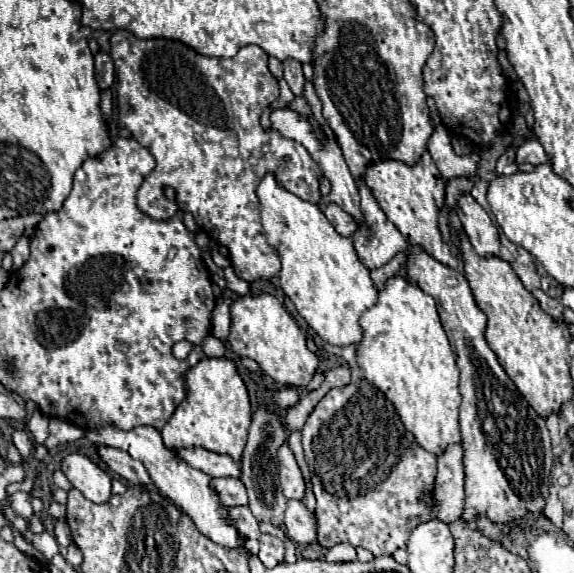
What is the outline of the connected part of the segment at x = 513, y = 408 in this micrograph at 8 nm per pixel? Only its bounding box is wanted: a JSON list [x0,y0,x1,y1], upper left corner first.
[403,244,553,526]

